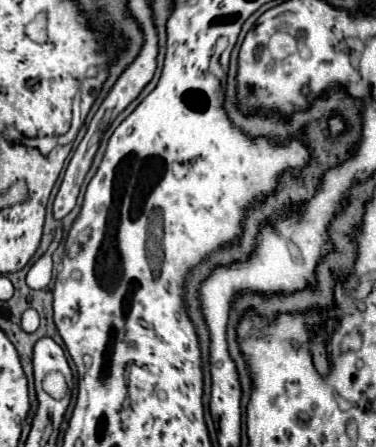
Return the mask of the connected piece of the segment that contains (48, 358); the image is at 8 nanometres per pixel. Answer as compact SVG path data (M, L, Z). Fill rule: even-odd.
M49 336L41 338L37 344L35 344L35 352L33 352L33 368L35 368L35 388L37 388L37 394L41 394L41 380L43 380L43 374L49 374L53 370L59 370L65 374L67 378L67 384L69 388L73 388L73 374L71 374L71 368L69 368L69 362L65 358L65 352L63 348Z

